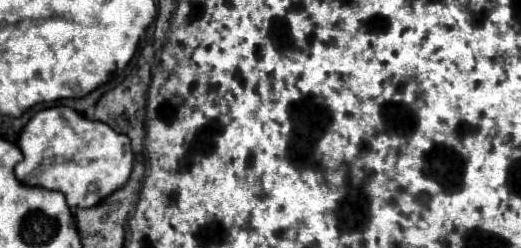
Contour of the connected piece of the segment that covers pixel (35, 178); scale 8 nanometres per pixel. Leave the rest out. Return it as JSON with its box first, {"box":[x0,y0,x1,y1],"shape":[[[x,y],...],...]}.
{"box":[16,105,134,207],"shape":[[[56,105],[38,111],[24,127],[18,147],[24,159],[16,165],[16,179],[28,187],[60,191],[68,207],[94,207],[116,189],[122,189],[132,173],[134,153],[130,139],[100,121],[90,121],[70,107]]]}

